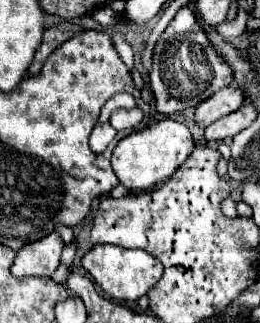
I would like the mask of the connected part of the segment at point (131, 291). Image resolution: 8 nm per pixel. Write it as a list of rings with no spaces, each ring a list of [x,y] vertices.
[[[95,245],[85,257],[83,267],[95,279],[95,283],[113,299],[117,301],[137,301],[143,297],[163,275],[163,265],[159,259],[149,255],[143,249],[123,249],[117,245]]]

